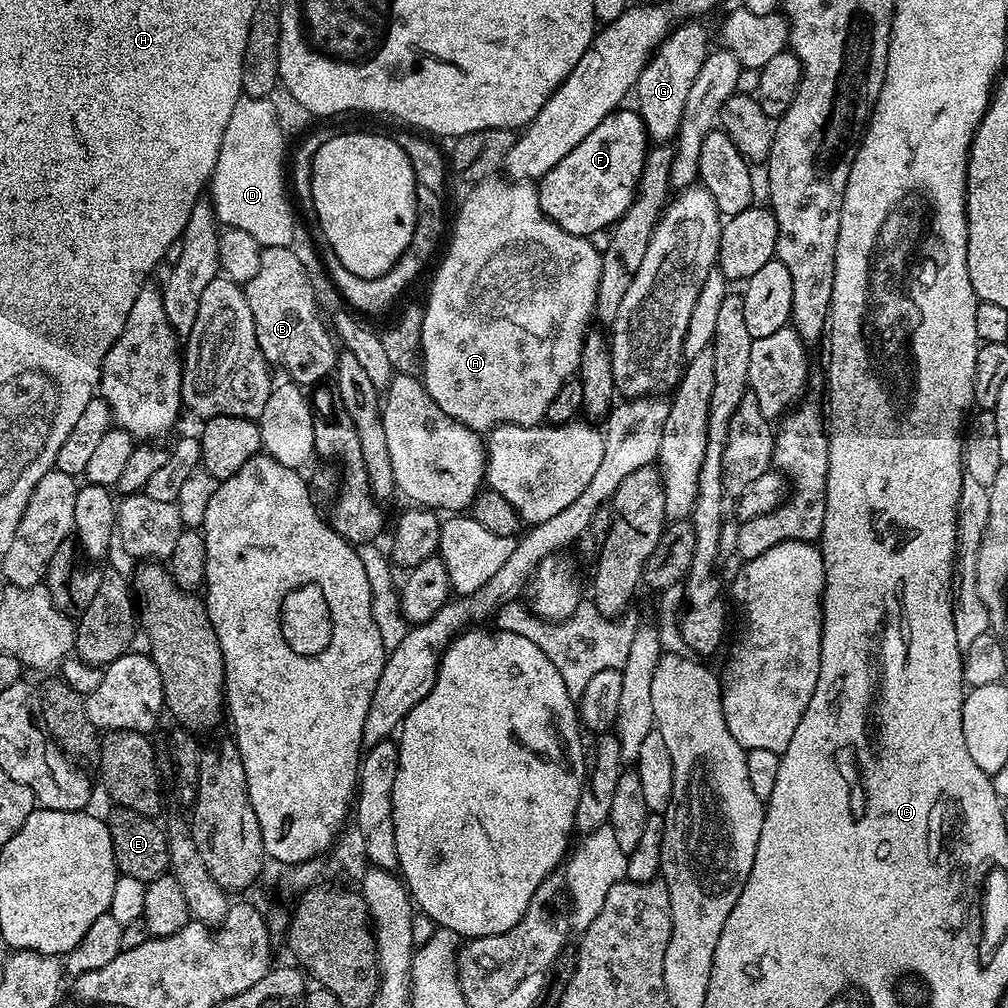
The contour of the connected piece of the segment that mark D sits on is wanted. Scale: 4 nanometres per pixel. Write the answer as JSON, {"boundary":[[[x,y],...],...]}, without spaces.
{"boundary":[[[241,95],[239,102],[234,106],[234,114],[230,114],[230,122],[226,126],[226,134],[222,134],[222,146],[218,150],[218,162],[212,171],[210,181],[210,203],[212,209],[216,212],[216,219],[225,229],[237,228],[238,230],[246,230],[249,241],[260,243],[261,249],[265,248],[286,248],[293,243],[292,239],[296,236],[296,220],[292,217],[292,204],[288,201],[288,192],[284,189],[284,172],[286,176],[286,160],[284,164],[284,132],[276,124],[268,124],[272,120],[272,112],[267,108],[263,99],[255,96]]]}

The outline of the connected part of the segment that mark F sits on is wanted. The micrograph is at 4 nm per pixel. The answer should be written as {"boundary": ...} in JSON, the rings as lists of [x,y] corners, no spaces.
{"boundary":[[[621,107],[602,118],[602,122],[598,122],[598,126],[594,126],[594,130],[590,130],[590,134],[586,134],[586,138],[582,138],[582,142],[578,142],[578,146],[574,146],[574,150],[570,150],[570,154],[566,154],[566,158],[562,158],[558,166],[554,166],[554,170],[550,170],[539,180],[536,190],[538,202],[544,213],[558,226],[562,226],[562,230],[575,236],[592,238],[595,237],[595,232],[600,232],[603,228],[604,231],[611,229],[613,224],[620,221],[622,214],[630,210],[636,197],[644,159],[648,157],[650,137],[639,111],[629,108]]]}

